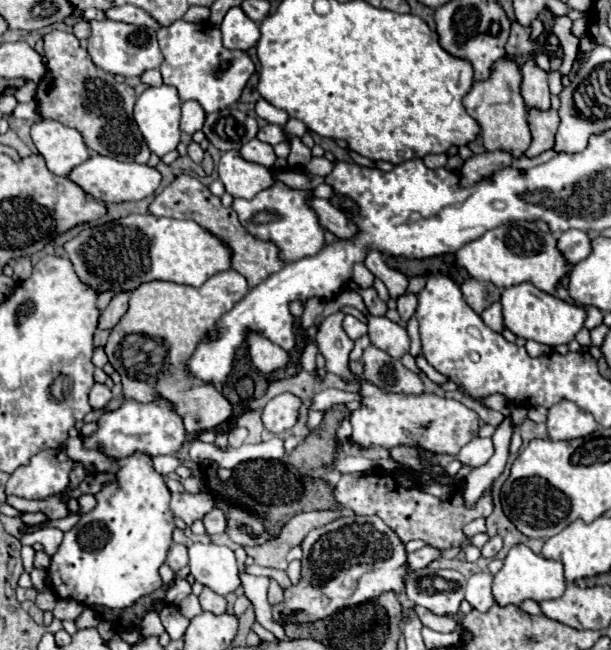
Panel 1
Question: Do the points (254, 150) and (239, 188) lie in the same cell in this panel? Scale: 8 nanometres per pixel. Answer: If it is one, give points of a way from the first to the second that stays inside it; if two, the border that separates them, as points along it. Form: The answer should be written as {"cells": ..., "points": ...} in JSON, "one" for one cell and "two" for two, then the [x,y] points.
{"cells":"two","points":[[238,151],[238,154],[244,160],[260,164],[260,166],[272,170]]}

